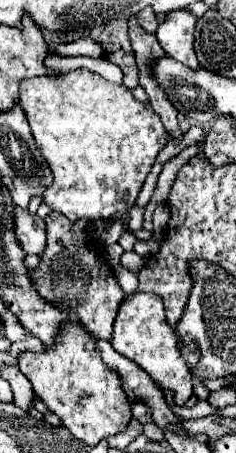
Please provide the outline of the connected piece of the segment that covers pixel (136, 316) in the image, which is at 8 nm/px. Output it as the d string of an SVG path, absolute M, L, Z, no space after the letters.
M137 291L137 293L127 295L123 299L119 313L115 317L111 345L123 357L141 365L141 369L145 369L151 375L151 379L159 381L165 389L173 389L177 405L185 403L193 395L193 381L191 381L193 377L191 377L191 371L181 355L179 335L167 323L167 317L163 311L163 299L159 295Z

